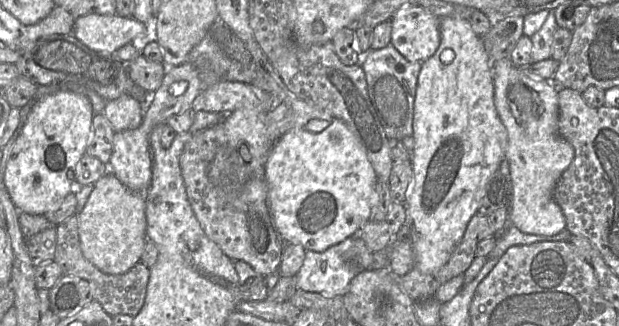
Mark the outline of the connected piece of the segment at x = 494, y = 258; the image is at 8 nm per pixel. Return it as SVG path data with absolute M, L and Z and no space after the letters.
M509 225L500 234L497 234L496 244L487 257L487 263L480 276L485 276L498 263L503 254L512 246L528 245L540 241L569 241L570 232L563 232L554 236L531 235L521 232L513 225Z

